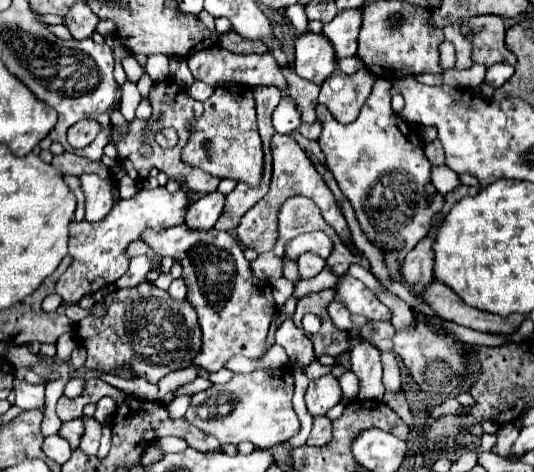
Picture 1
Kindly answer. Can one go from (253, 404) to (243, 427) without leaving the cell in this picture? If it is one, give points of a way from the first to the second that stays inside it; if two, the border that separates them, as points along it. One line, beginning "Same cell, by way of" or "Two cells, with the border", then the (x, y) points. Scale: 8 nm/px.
Same cell, by way of (246, 416)

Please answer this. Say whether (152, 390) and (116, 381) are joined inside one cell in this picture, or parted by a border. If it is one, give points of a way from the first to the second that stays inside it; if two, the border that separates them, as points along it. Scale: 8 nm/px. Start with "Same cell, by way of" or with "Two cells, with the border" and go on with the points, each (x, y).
Same cell, by way of (134, 387)

